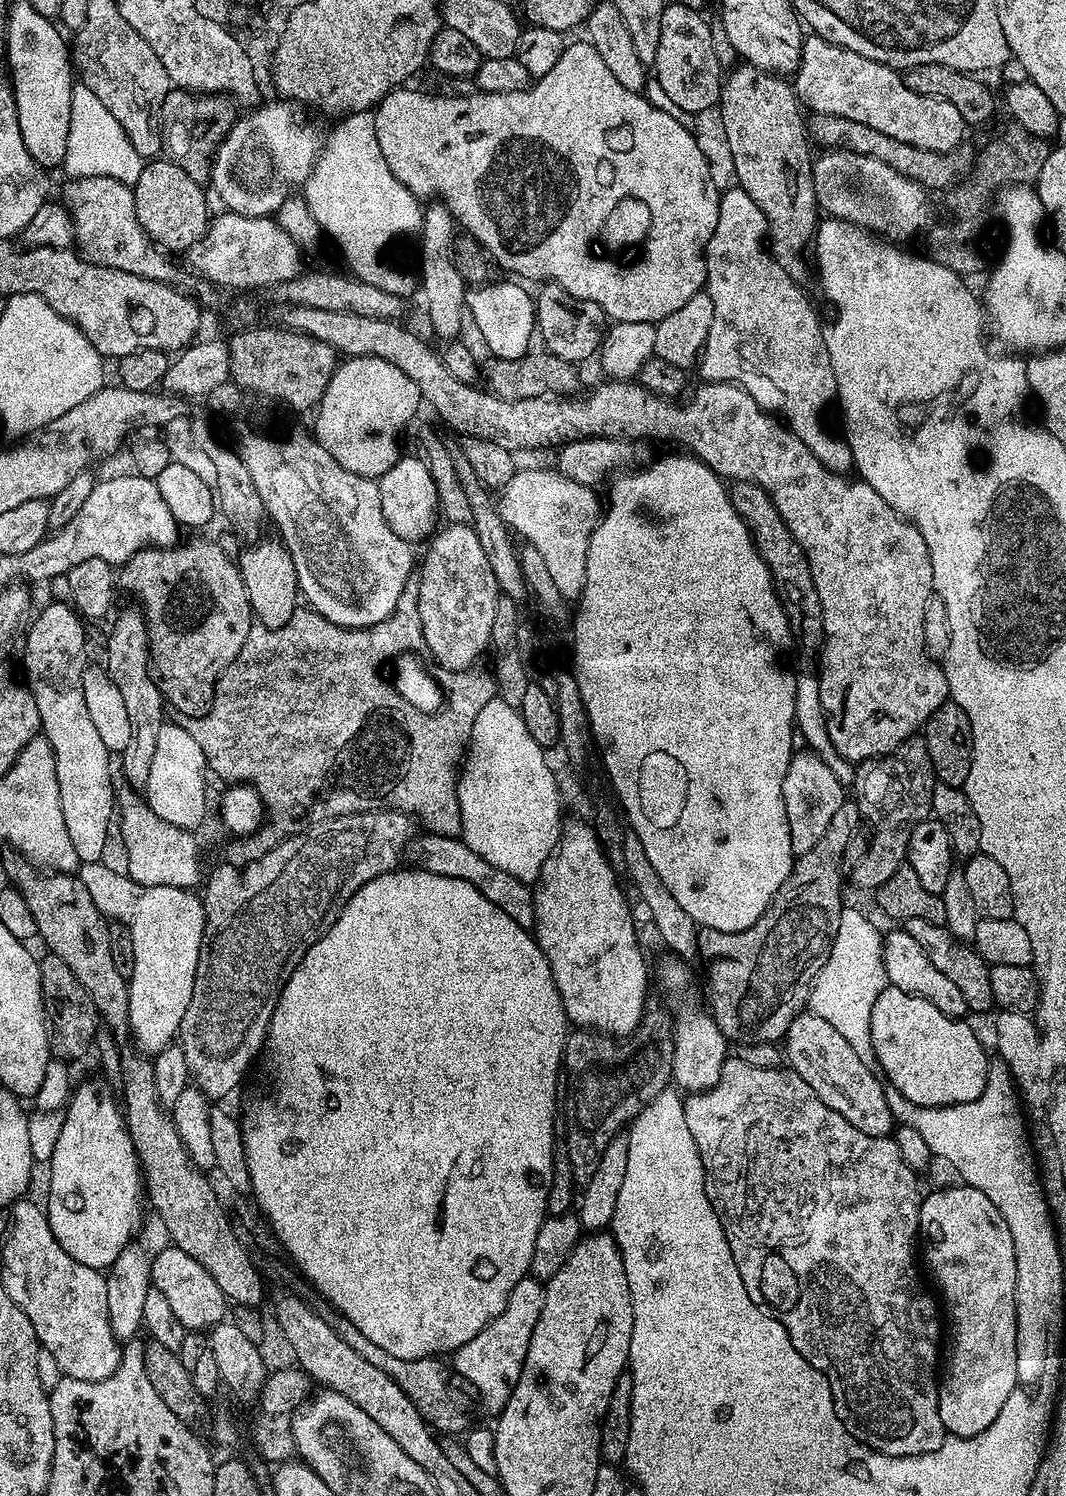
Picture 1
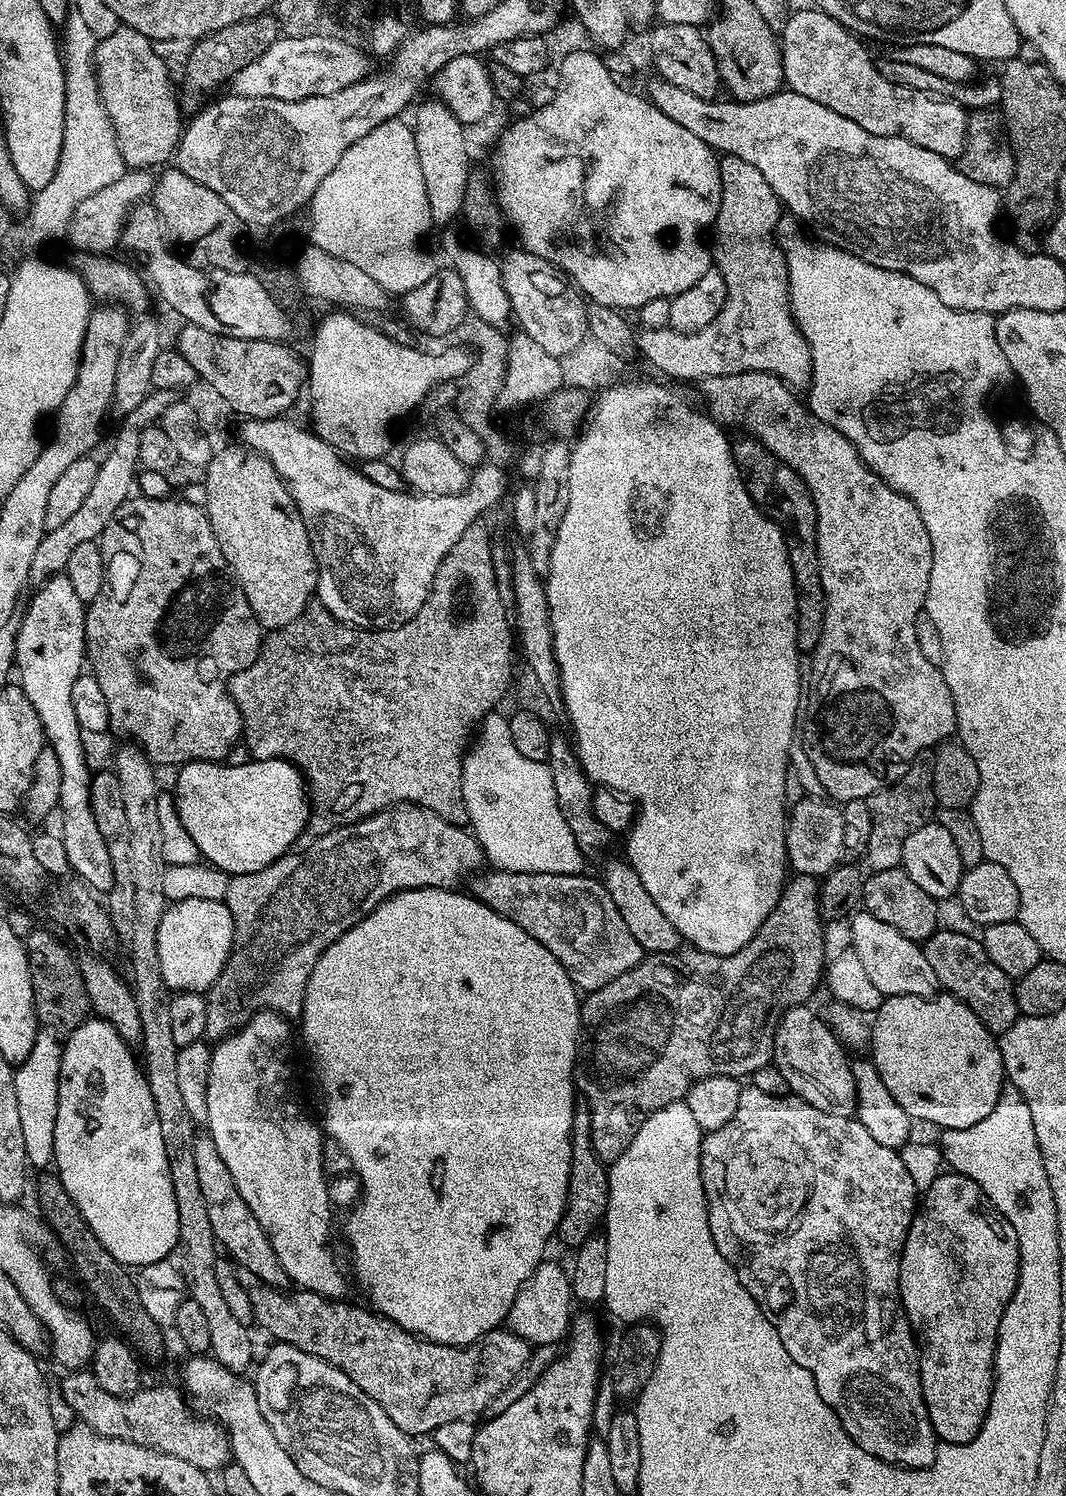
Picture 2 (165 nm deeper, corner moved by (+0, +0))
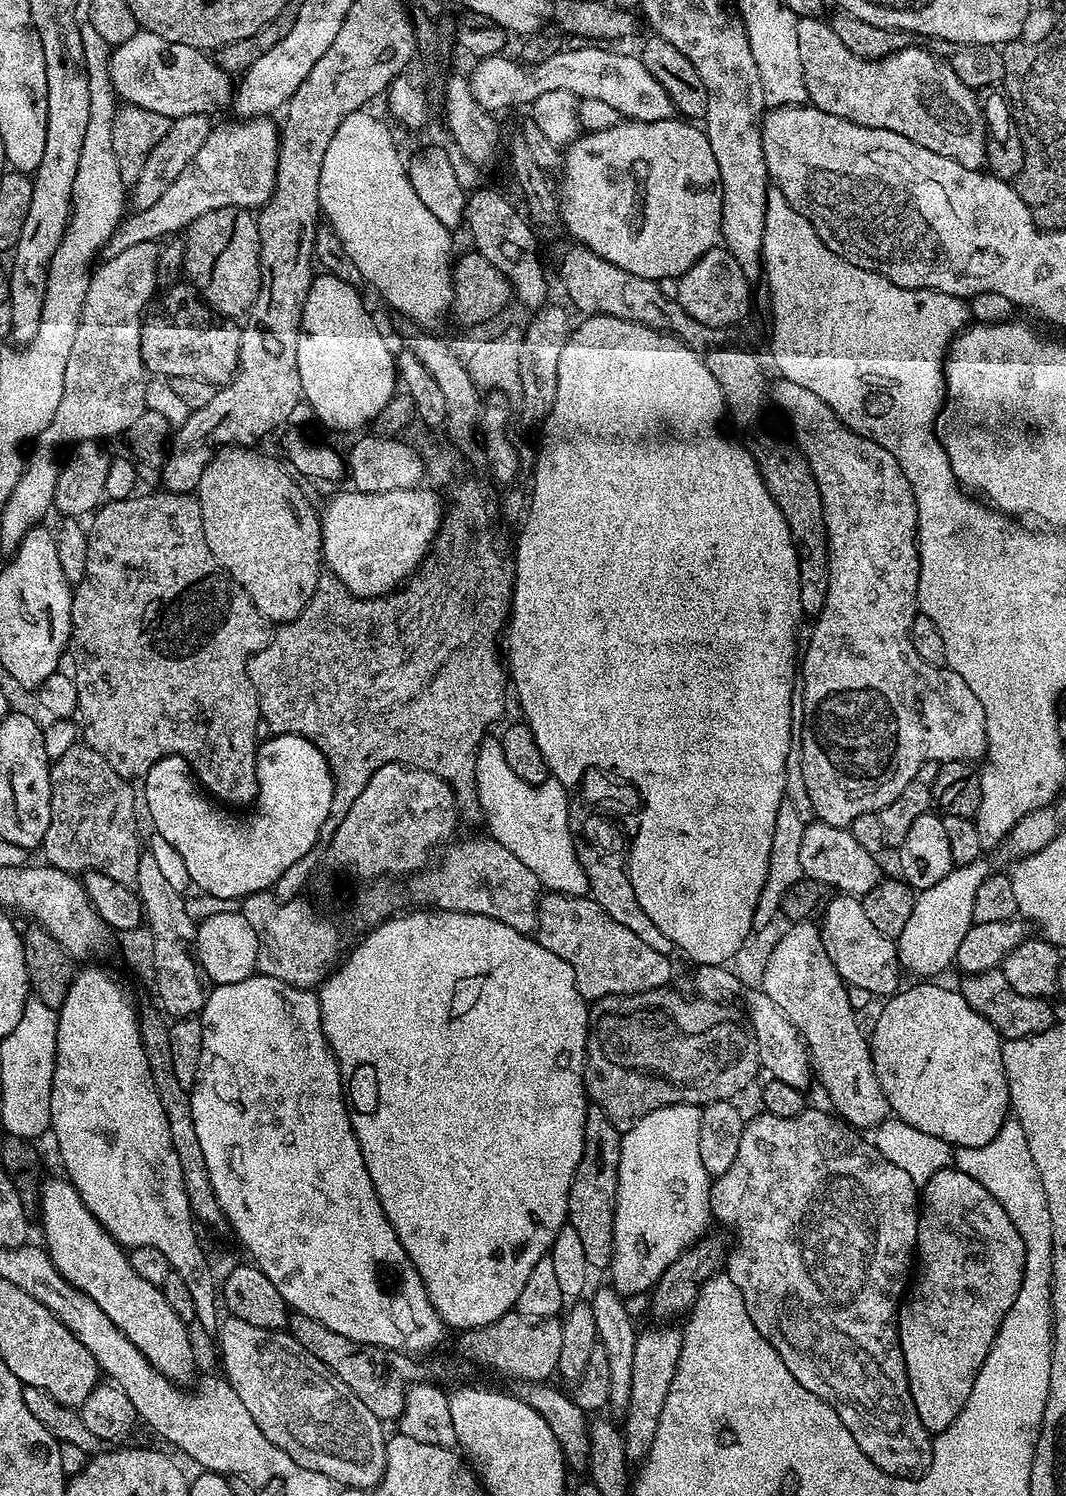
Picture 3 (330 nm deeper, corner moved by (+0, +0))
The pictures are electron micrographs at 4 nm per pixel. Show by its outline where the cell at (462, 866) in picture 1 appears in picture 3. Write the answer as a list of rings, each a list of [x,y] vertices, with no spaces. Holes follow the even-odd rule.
[[[561,892],[541,895],[534,939],[546,946],[550,954],[558,954],[558,958],[574,970],[578,994],[582,994],[586,1002],[595,1002],[603,996],[629,996],[673,983],[669,957],[646,946],[646,942],[626,930],[626,926],[614,922],[614,918],[588,896],[567,896]]]

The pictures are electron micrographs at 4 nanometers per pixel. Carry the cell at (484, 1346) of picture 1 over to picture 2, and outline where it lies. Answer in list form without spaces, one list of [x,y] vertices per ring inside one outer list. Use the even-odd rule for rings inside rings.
[[[551,1258],[540,1261],[532,1277],[518,1290],[508,1311],[507,1327],[528,1341],[529,1345],[556,1344],[563,1341],[574,1319],[572,1281],[567,1267],[555,1264]]]

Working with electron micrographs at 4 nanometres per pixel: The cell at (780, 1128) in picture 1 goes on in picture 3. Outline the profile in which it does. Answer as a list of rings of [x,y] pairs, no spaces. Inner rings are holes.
[[[808,1106],[794,1117],[776,1117],[764,1110],[760,1112],[761,1116],[749,1119],[742,1130],[742,1142],[738,1142],[738,1154],[734,1157],[730,1170],[711,1181],[712,1220],[729,1228],[736,1235],[736,1244],[734,1240],[726,1261],[726,1275],[732,1279],[734,1286],[738,1286],[756,1329],[768,1339],[774,1350],[778,1350],[782,1362],[786,1362],[786,1370],[790,1370],[790,1374],[794,1374],[794,1378],[798,1378],[798,1382],[806,1386],[810,1394],[818,1394],[822,1402],[833,1408],[838,1418],[842,1418],[842,1422],[850,1430],[850,1434],[854,1434],[854,1442],[858,1442],[858,1446],[866,1454],[866,1458],[874,1462],[874,1466],[891,1476],[919,1478],[932,1464],[933,1437],[926,1430],[926,1426],[922,1426],[922,1418],[918,1418],[918,1410],[914,1410],[914,1398],[910,1398],[898,1327],[902,1297],[914,1268],[916,1231],[920,1217],[918,1186],[906,1171],[887,1161],[871,1139],[863,1140],[860,1137],[863,1135],[857,1129],[845,1124],[831,1111],[828,1112],[819,1112],[818,1109]]]

